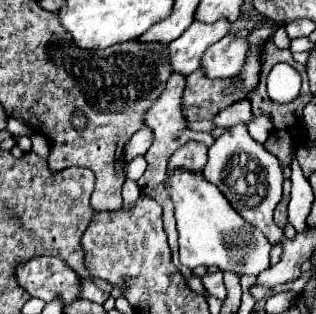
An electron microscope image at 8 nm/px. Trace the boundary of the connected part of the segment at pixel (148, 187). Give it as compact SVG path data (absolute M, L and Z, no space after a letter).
M171 75L161 97L149 107L149 111L145 113L145 127L149 127L153 131L153 143L149 147L149 151L145 153L145 161L147 161L147 171L145 175L137 181L137 185L141 187L141 193L143 195L149 195L151 199L155 199L161 207L163 207L163 229L167 233L167 239L169 239L169 247L171 247L171 259L173 259L173 265L183 273L183 275L193 275L189 267L181 265L179 261L179 251L177 251L177 227L175 227L175 215L173 215L173 201L169 199L169 193L165 191L165 169L167 169L167 161L169 157L179 149L183 147L185 143L189 141L199 141L199 143L205 143L207 147L213 143L213 137L207 132L196 132L185 129L185 117L181 115L181 99L183 99L183 89L185 89L185 77L183 75Z

